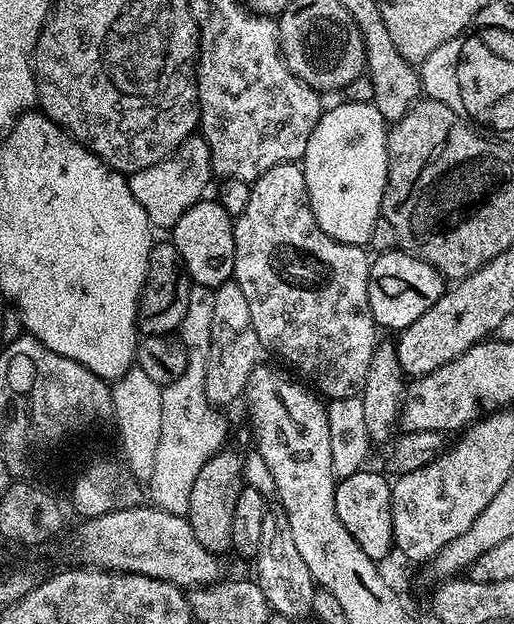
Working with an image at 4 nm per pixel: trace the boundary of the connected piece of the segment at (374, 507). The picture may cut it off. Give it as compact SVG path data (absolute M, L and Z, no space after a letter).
M362 467L357 473L340 478L336 482L335 491L335 515L339 515L339 523L351 533L351 539L363 549L363 555L370 557L372 561L381 563L390 552L394 552L393 543L393 490L390 478L385 478L381 473L372 473L369 467Z

